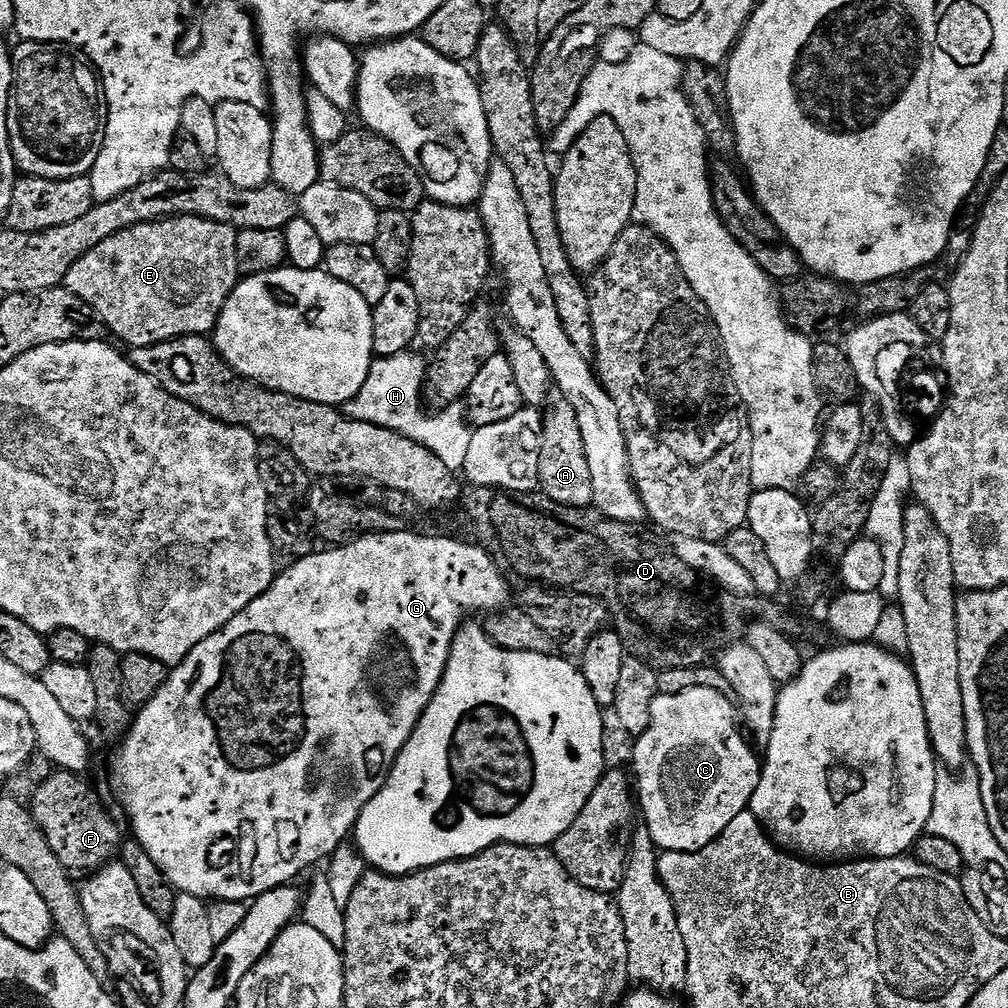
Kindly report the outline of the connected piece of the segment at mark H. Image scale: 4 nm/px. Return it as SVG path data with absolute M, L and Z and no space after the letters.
M409 350L397 356L373 359L368 380L362 386L360 393L343 405L342 411L351 420L370 422L374 426L389 428L420 443L438 457L445 469L463 469L473 434L473 429L466 419L465 405L459 402L435 414L426 411L422 403L426 361L424 362L422 357L415 356L414 353L415 351Z

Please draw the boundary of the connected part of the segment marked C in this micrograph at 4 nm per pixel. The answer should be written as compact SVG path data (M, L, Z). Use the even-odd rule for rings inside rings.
M691 688L682 694L657 695L650 710L650 726L641 736L635 737L631 768L642 824L648 829L657 849L701 852L720 837L722 830L726 830L738 814L749 811L752 795L760 781L762 764L752 753L753 745L748 745L743 735L733 701L718 690Z

